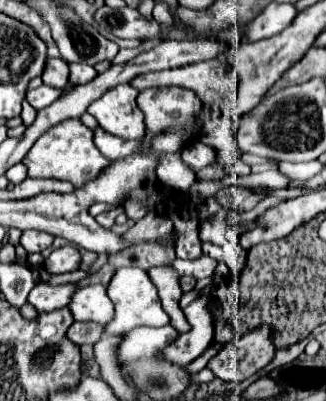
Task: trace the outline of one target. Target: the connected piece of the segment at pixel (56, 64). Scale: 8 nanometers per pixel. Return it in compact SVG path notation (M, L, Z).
M49 57L41 77L43 77L43 83L63 89L63 87L67 85L67 77L69 77L67 61L63 61L63 59L51 59L51 57Z

